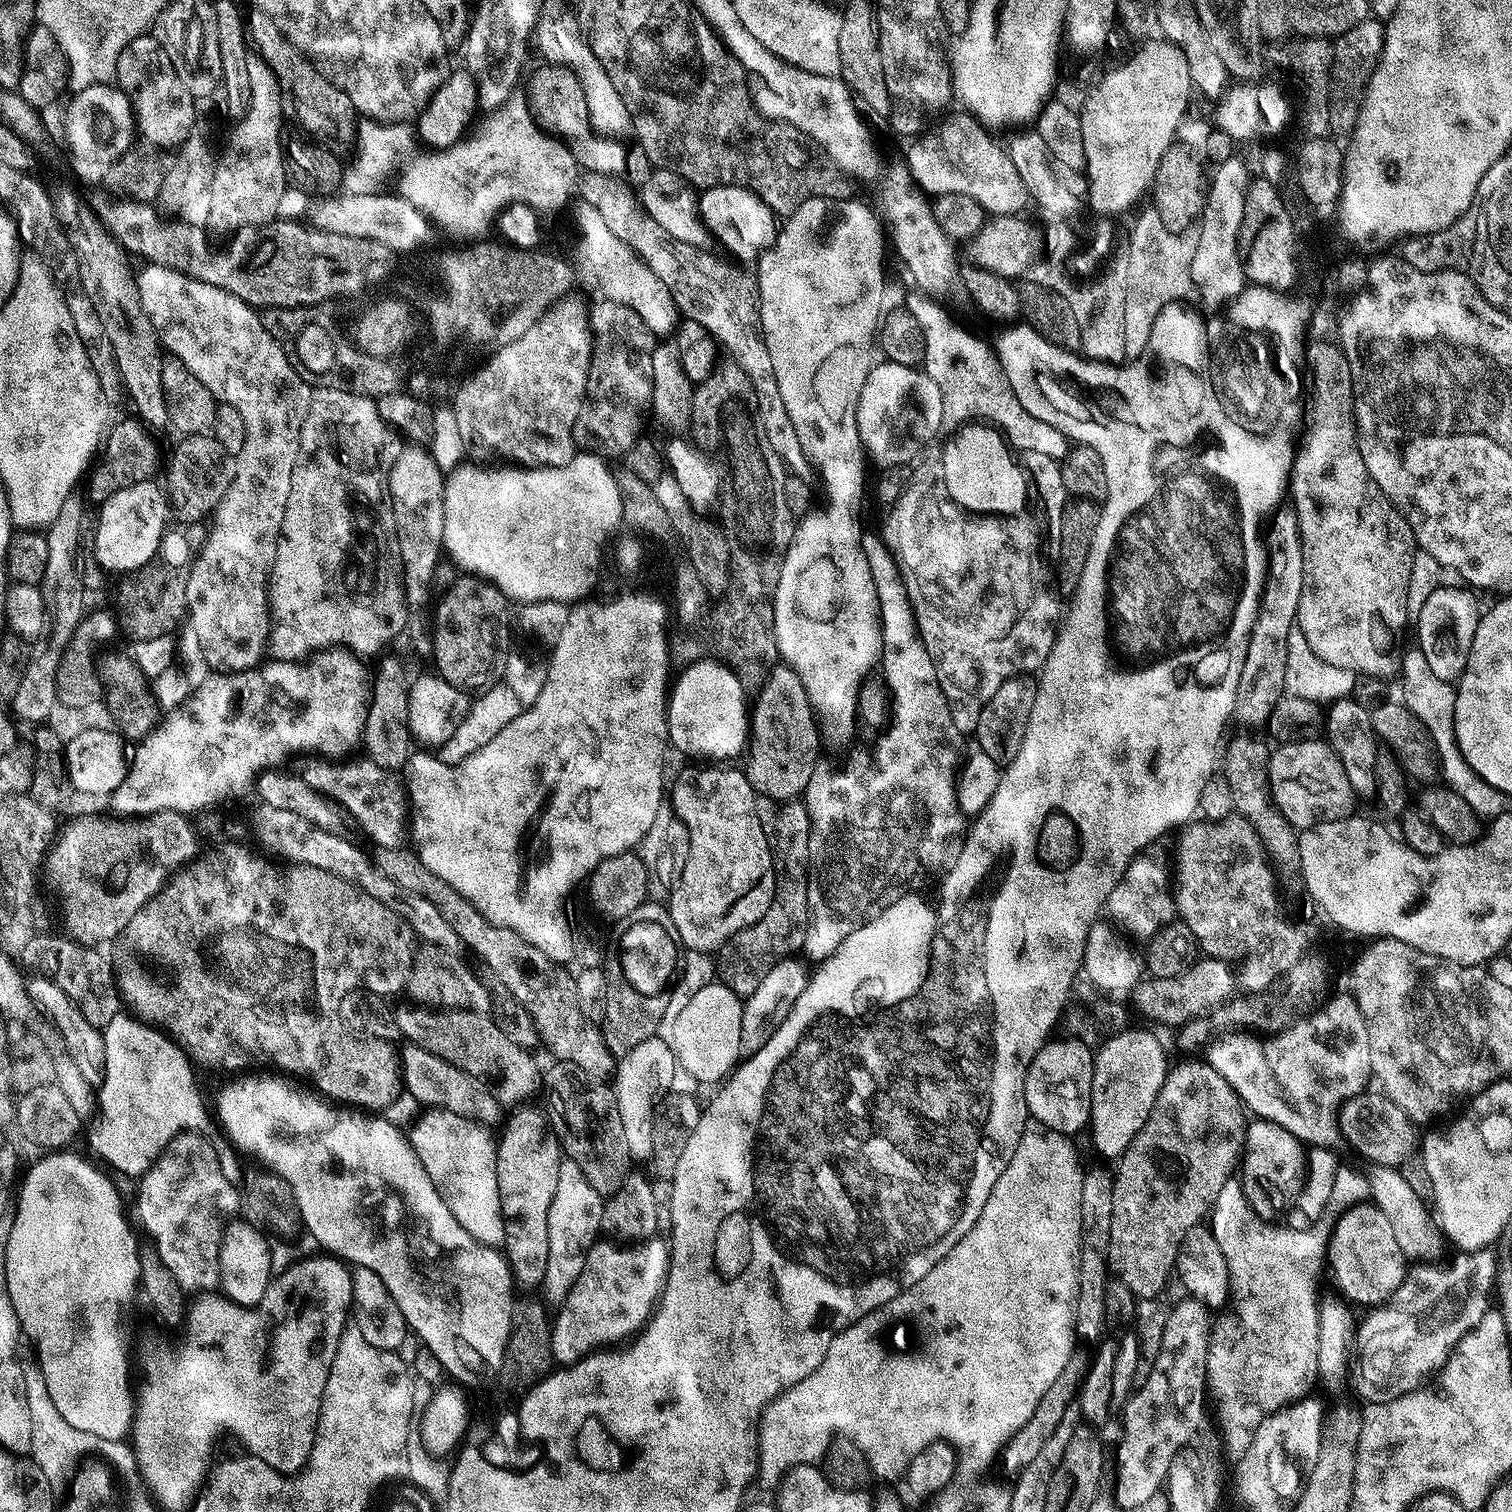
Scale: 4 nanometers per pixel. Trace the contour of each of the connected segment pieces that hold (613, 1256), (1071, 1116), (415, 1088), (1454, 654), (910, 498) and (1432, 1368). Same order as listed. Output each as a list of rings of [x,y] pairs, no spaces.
[[[660,1238],[632,1242],[627,1246],[621,1246],[616,1242],[608,1243],[612,1244],[597,1242],[588,1249],[582,1274],[578,1274],[578,1280],[574,1282],[574,1286],[570,1286],[563,1304],[559,1305],[557,1312],[560,1313],[557,1316],[555,1313],[551,1321],[552,1358],[557,1365],[574,1364],[584,1356],[589,1356],[591,1352],[627,1341],[648,1323],[648,1318],[653,1315],[656,1307],[656,1301],[660,1299],[664,1278],[668,1274],[669,1245],[665,1241],[663,1244]]]
[[[1049,1039],[1038,1050],[1034,1062],[1030,1062],[1024,1083],[1024,1097],[1028,1115],[1033,1121],[1037,1120],[1037,1125],[1072,1138],[1075,1132],[1083,1133],[1089,1127],[1094,1052],[1080,1040],[1056,1039]]]
[[[408,1046],[405,1049],[405,1052],[398,1056],[399,1071],[400,1068],[404,1071],[402,1088],[408,1096],[416,1101],[417,1105],[427,1106],[432,1110],[453,1112],[462,1118],[477,1122],[489,1122],[488,1120],[495,1118],[496,1111],[498,1111],[496,1099],[485,1089],[483,1092],[480,1089],[483,1087],[471,1076],[454,1066],[450,1066],[450,1062],[446,1062],[426,1050],[415,1046]]]
[[[1439,585],[1428,596],[1414,620],[1418,638],[1416,642],[1423,654],[1426,655],[1430,672],[1436,678],[1448,683],[1457,681],[1465,668],[1466,658],[1470,646],[1473,644],[1474,631],[1477,630],[1477,622],[1480,617],[1480,609],[1478,610],[1472,596],[1474,594],[1463,587],[1460,588]]]
[[[943,447],[933,464],[926,465],[912,481],[907,481],[904,492],[896,505],[887,509],[886,516],[888,521],[882,529],[882,537],[899,563],[920,637],[936,667],[944,699],[948,701],[952,728],[975,733],[982,706],[994,698],[1002,682],[1043,668],[1056,640],[1062,604],[1060,608],[1061,601],[1055,595],[1050,596],[1036,581],[1032,559],[1036,556],[1038,538],[1032,534],[1028,516],[1020,516],[1020,504],[1014,510],[980,510],[960,502],[948,486]]]
[[[1491,1247],[1479,1248],[1476,1251],[1457,1251],[1457,1256],[1453,1258],[1449,1264],[1428,1264],[1432,1262],[1416,1262],[1411,1265],[1404,1273],[1404,1280],[1398,1286],[1398,1290],[1394,1290],[1394,1294],[1382,1304],[1375,1305],[1371,1309],[1372,1312],[1364,1321],[1360,1320],[1358,1327],[1355,1329],[1354,1352],[1360,1355],[1360,1377],[1356,1380],[1356,1388],[1365,1396],[1365,1401],[1374,1404],[1385,1404],[1394,1398],[1402,1398],[1411,1392],[1419,1392],[1439,1373],[1444,1364],[1450,1358],[1450,1354],[1456,1351],[1458,1342],[1468,1332],[1476,1329],[1478,1324],[1482,1322],[1484,1315],[1490,1311],[1488,1299],[1493,1299],[1494,1289],[1496,1287],[1496,1279],[1498,1273],[1498,1256]]]

